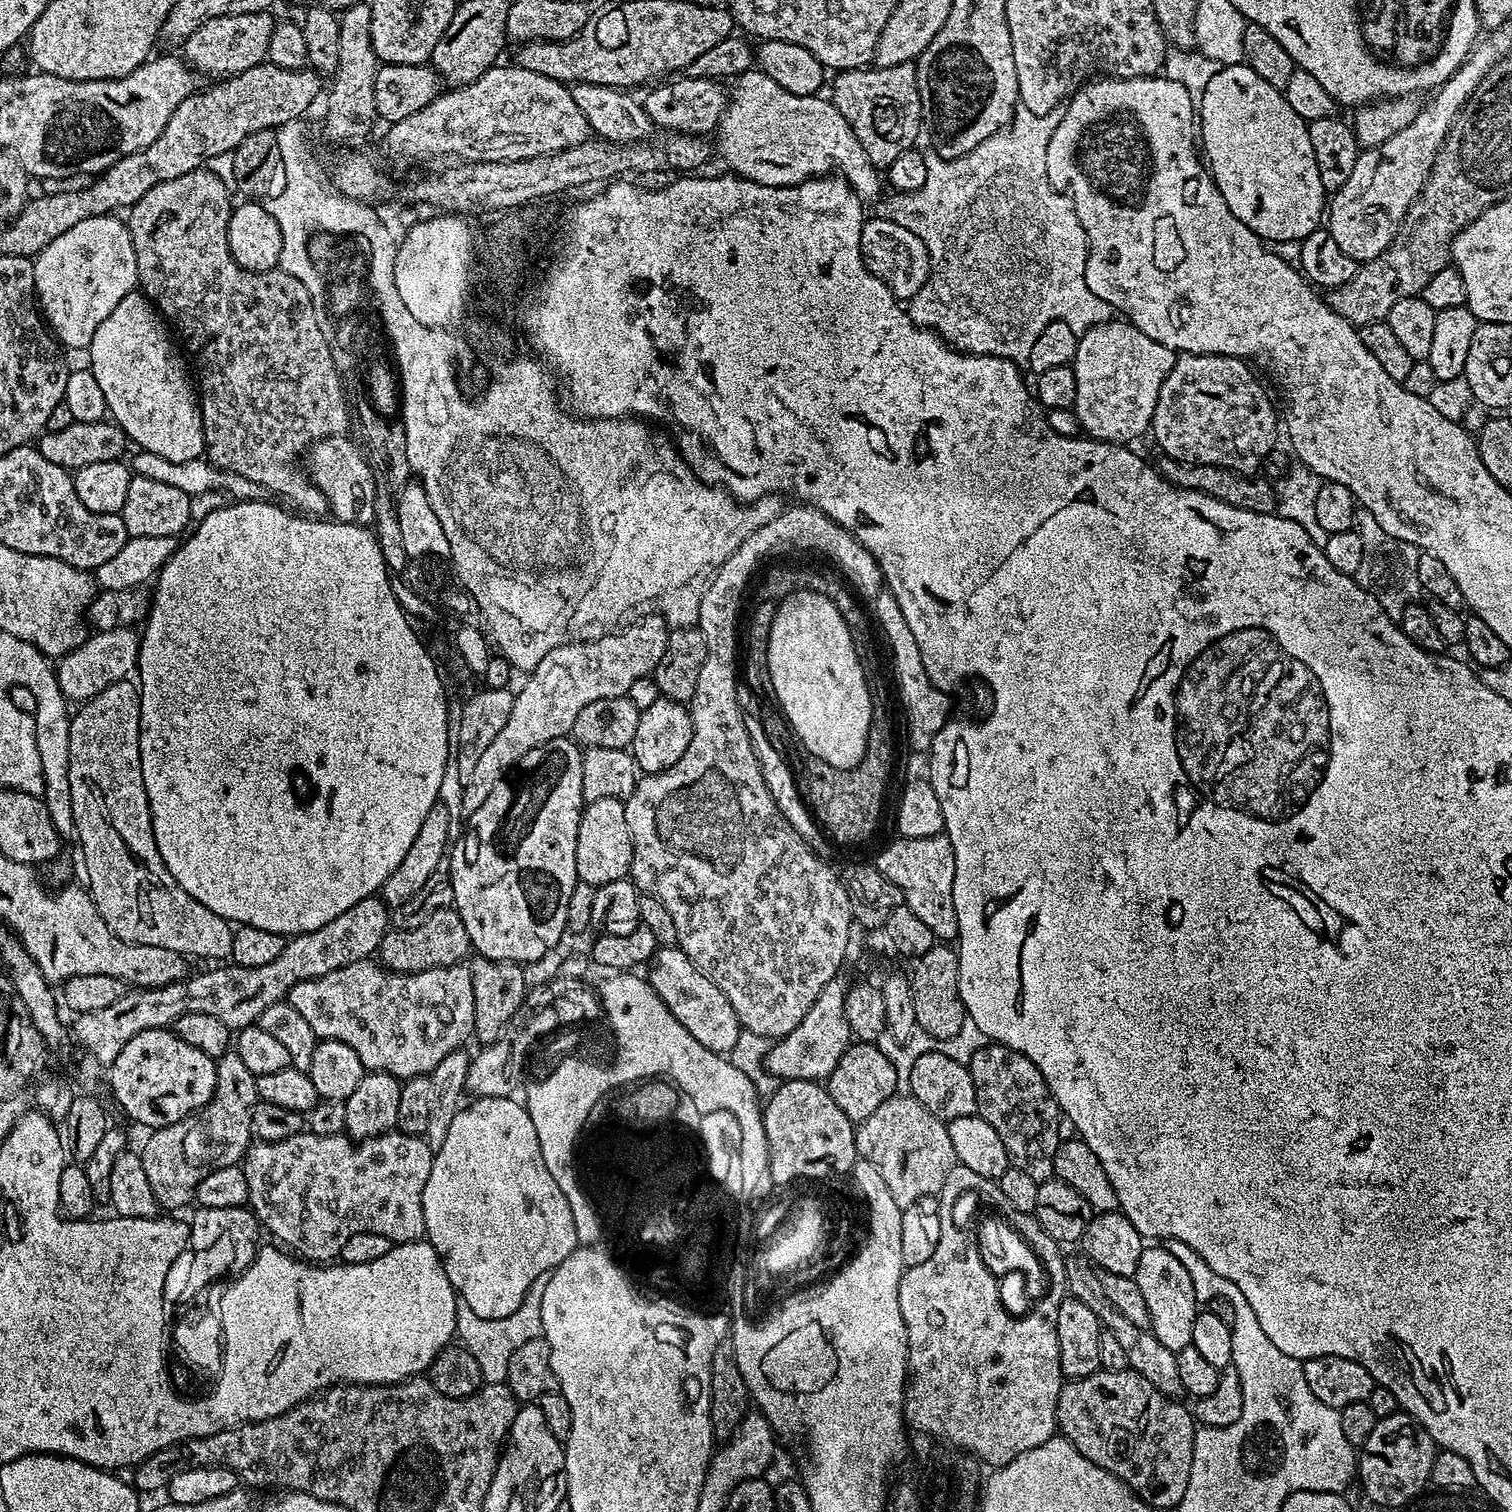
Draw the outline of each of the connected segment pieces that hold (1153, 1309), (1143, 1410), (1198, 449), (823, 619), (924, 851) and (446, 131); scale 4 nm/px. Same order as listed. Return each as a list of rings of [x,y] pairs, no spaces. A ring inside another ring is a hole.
[[[1162,1246],[1145,1247],[1142,1258],[1138,1258],[1138,1270],[1135,1274],[1138,1290],[1146,1301],[1146,1310],[1150,1312],[1150,1331],[1166,1350],[1178,1353],[1192,1344],[1194,1318],[1198,1311],[1198,1301],[1194,1286],[1190,1283],[1190,1274],[1186,1274],[1182,1262]]]
[[[1099,1371],[1077,1380],[1068,1380],[1061,1387],[1056,1407],[1056,1426],[1059,1435],[1066,1437],[1082,1454],[1090,1458],[1094,1466],[1102,1466],[1132,1489],[1157,1510],[1175,1510],[1186,1494],[1186,1482],[1190,1482],[1190,1466],[1194,1458],[1194,1438],[1197,1423],[1189,1409],[1180,1405],[1179,1399],[1162,1394],[1142,1378],[1142,1374]]]
[[[1193,352],[1177,355],[1166,382],[1162,382],[1150,429],[1150,436],[1156,439],[1157,446],[1164,451],[1163,455],[1179,464],[1209,464],[1241,474],[1259,473],[1262,462],[1278,444],[1278,412],[1272,409],[1272,400],[1256,381],[1255,374],[1237,356],[1207,356]]]
[[[792,592],[787,597],[779,601],[776,608],[776,617],[770,626],[770,642],[768,643],[768,665],[770,666],[770,678],[772,679],[772,694],[775,703],[780,703],[780,708],[784,711],[784,716],[788,719],[790,727],[796,731],[796,736],[801,740],[803,751],[810,756],[822,758],[830,766],[841,770],[856,768],[862,762],[862,758],[867,752],[867,735],[870,734],[871,726],[871,700],[868,697],[870,681],[864,677],[866,668],[859,664],[858,656],[854,652],[854,643],[851,642],[850,630],[843,620],[843,614],[839,612],[831,597],[823,592]]]
[[[943,834],[939,836],[931,836],[930,838],[906,838],[905,836],[900,836],[896,838],[896,841],[893,844],[888,844],[880,853],[874,857],[874,863],[879,870],[886,878],[890,878],[890,882],[894,882],[894,886],[898,886],[900,895],[902,897],[902,902],[910,910],[914,910],[914,914],[917,918],[920,919],[927,928],[935,934],[937,941],[940,942],[952,942],[955,941],[958,937],[958,914],[954,914],[954,846],[950,846],[950,838]]]
[[[495,64],[474,82],[443,91],[430,105],[401,122],[389,125],[386,144],[391,156],[404,163],[428,162],[442,156],[456,156],[469,163],[520,161],[522,158],[549,156],[582,144],[592,131],[585,115],[574,104],[571,89],[544,74],[524,70],[515,64]]]

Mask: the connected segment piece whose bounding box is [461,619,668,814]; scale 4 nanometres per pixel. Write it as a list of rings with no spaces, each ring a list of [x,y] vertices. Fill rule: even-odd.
[[[650,619],[626,632],[628,636],[632,634],[632,644],[622,644],[616,639],[606,642],[600,639],[600,652],[596,646],[594,654],[604,656],[604,660],[586,660],[586,674],[578,674],[578,678],[576,674],[574,678],[572,674],[530,674],[520,692],[518,688],[514,695],[514,706],[510,706],[510,718],[506,718],[506,726],[502,726],[494,742],[490,742],[490,747],[483,752],[475,766],[474,778],[464,785],[462,812],[470,814],[478,810],[478,806],[490,798],[490,790],[494,790],[494,786],[498,786],[498,782],[515,768],[523,756],[530,754],[530,750],[559,736],[568,736],[574,726],[574,718],[578,718],[578,714],[584,707],[590,706],[590,702],[598,702],[598,698],[627,696],[634,682],[655,673],[666,650],[667,633],[662,629],[660,620]],[[608,656],[616,656],[616,660],[608,660]]]

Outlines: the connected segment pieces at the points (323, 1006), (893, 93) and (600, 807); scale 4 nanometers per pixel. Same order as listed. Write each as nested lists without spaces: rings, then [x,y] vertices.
[[[375,959],[359,960],[350,966],[342,966],[342,970],[322,974],[322,978],[300,982],[298,986],[294,986],[288,991],[287,1001],[294,1006],[294,1010],[298,1010],[298,1014],[302,1014],[302,1018],[306,1018],[306,1022],[310,1022],[310,1030],[314,1030],[317,1038],[346,1042],[346,1046],[350,1046],[350,1050],[354,1050],[358,1054],[358,1058],[362,1058],[362,1066],[367,1071],[389,1072],[390,1075],[395,1076],[401,1082],[415,1076],[429,1075],[442,1061],[442,1058],[445,1058],[452,1051],[463,1049],[467,1045],[467,1040],[471,1041],[474,1036],[474,982],[472,981],[471,967],[464,962],[442,966],[434,970],[422,970],[421,972],[392,972]]]
[[[899,64],[898,66],[886,66],[878,68],[865,66],[862,68],[850,68],[835,73],[836,81],[832,84],[830,99],[832,105],[846,118],[850,130],[854,130],[854,138],[862,142],[862,150],[866,150],[866,158],[878,170],[886,170],[907,148],[917,143],[920,132],[922,136],[922,102],[918,94],[918,78],[916,77],[916,65]]]
[[[598,798],[598,802],[585,804],[584,812],[578,822],[578,846],[575,850],[576,879],[581,884],[599,886],[606,882],[625,879],[632,870],[632,843],[630,826],[626,826],[624,801],[618,798]]]

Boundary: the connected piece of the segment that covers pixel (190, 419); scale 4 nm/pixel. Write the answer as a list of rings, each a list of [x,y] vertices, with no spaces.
[[[134,290],[122,298],[122,302],[118,302],[118,306],[114,306],[114,310],[110,310],[109,316],[100,323],[98,330],[94,330],[90,345],[90,371],[94,378],[98,378],[111,419],[120,425],[137,449],[162,454],[162,458],[170,458],[170,462],[190,462],[204,456],[204,427],[189,365],[183,355],[180,357],[176,353],[171,335],[173,333],[156,305],[143,292]]]

